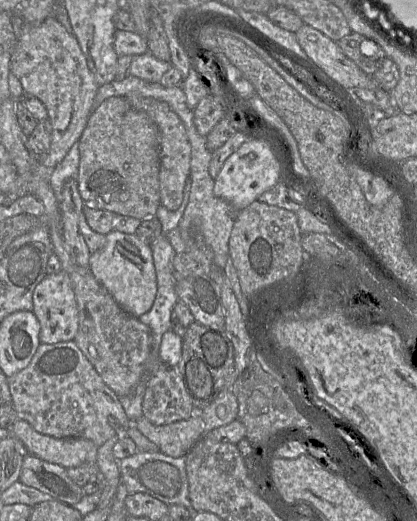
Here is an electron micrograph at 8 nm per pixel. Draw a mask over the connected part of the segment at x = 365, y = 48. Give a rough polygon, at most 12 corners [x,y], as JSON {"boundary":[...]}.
{"boundary":[[350,33],[336,44],[367,75],[387,59],[374,39]]}

